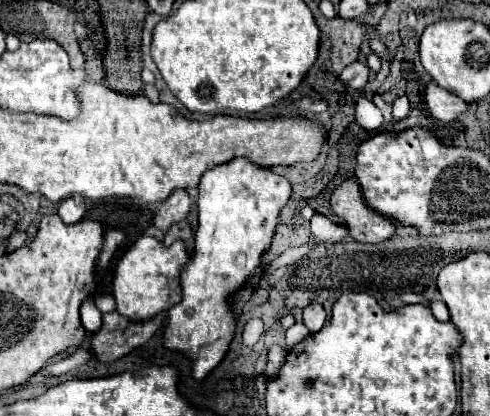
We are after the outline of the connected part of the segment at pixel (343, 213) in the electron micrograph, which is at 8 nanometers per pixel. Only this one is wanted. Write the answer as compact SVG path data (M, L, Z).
M344 180L330 196L330 208L346 224L348 234L356 242L376 244L394 234L394 222L374 212L362 200L362 192L356 180Z

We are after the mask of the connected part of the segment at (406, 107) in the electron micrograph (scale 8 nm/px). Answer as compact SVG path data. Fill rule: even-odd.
M400 96L400 98L394 102L392 114L394 114L394 118L396 118L396 120L400 120L400 118L406 118L406 116L408 116L408 112L410 112L410 102L408 102L408 98L406 98L406 96Z

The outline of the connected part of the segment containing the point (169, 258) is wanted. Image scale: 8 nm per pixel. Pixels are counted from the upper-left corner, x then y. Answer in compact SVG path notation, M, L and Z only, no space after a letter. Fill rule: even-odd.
M152 236L138 238L134 246L122 256L114 272L112 294L116 298L116 310L134 320L150 318L154 314L160 314L162 310L168 312L182 298L180 272L188 262L190 254L182 240L176 240L172 246L164 246L164 242Z

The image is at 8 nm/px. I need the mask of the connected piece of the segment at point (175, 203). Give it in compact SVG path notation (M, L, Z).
M174 190L174 194L170 194L170 198L166 198L156 210L154 226L166 232L174 222L180 222L188 216L190 206L192 206L190 194L186 190Z

